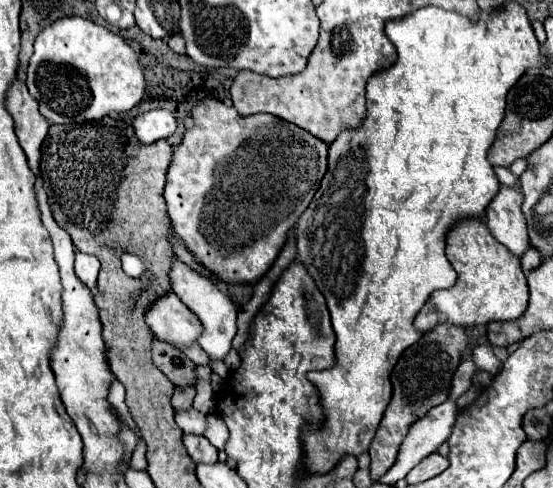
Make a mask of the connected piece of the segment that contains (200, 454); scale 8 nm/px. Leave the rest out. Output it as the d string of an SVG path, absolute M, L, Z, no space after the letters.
M183 434L183 444L189 452L189 456L199 464L215 464L217 462L217 448L211 446L211 442L205 436L195 434Z

